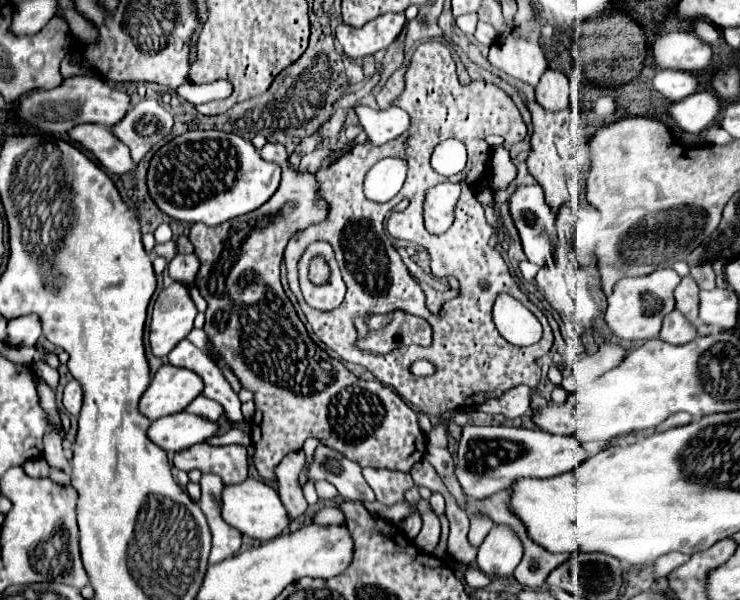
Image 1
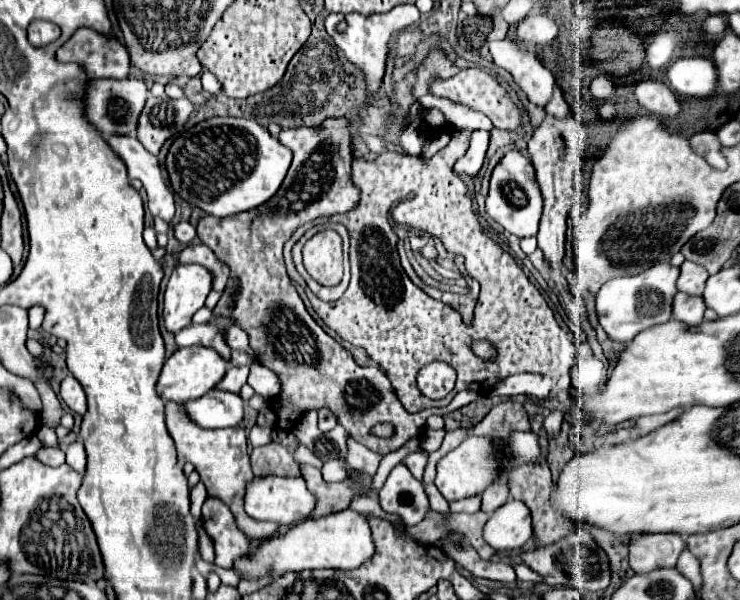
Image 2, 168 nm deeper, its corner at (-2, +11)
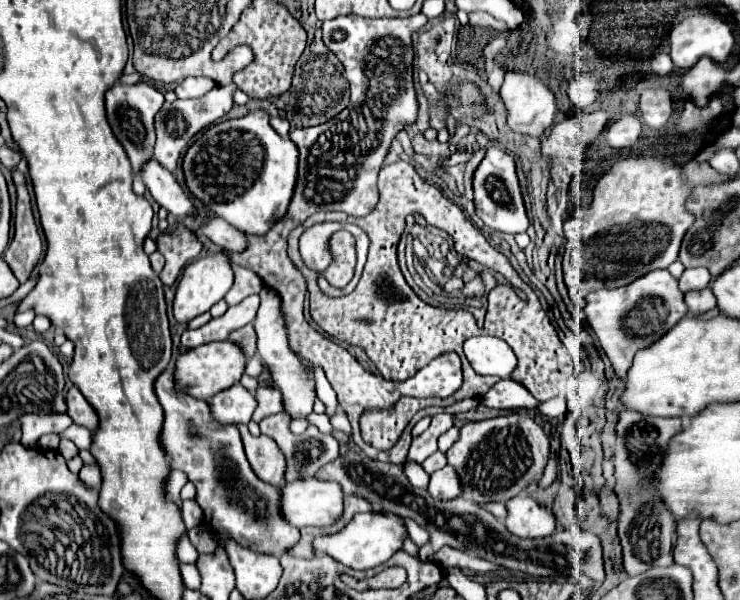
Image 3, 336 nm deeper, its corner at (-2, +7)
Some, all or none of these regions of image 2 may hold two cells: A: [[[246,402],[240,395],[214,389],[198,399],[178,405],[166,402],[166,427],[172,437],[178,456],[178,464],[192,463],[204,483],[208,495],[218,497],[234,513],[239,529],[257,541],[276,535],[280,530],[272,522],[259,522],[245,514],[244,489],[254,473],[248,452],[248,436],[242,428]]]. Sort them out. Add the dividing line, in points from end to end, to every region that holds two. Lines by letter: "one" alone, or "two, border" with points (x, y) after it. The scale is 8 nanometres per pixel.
A: two, border (182, 405), (183, 413), (200, 428), (221, 428), (240, 425)

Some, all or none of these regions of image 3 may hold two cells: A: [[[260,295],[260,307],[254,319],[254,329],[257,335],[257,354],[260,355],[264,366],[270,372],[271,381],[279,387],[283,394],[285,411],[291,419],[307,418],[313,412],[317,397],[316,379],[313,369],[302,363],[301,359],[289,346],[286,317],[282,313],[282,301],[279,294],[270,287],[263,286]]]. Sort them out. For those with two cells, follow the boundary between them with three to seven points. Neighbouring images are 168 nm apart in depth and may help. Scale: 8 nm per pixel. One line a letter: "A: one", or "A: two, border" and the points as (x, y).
A: one

